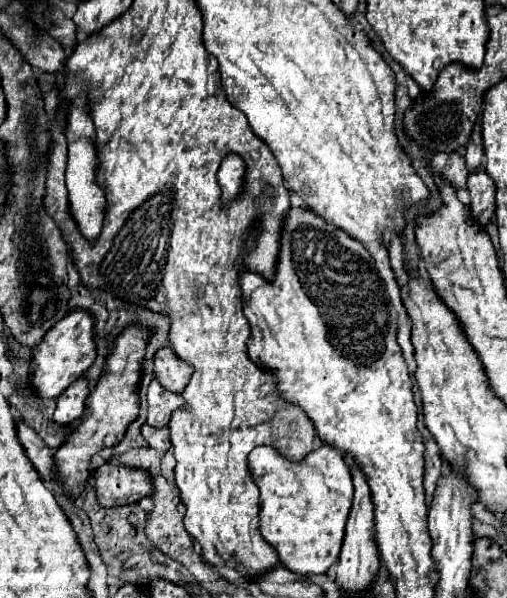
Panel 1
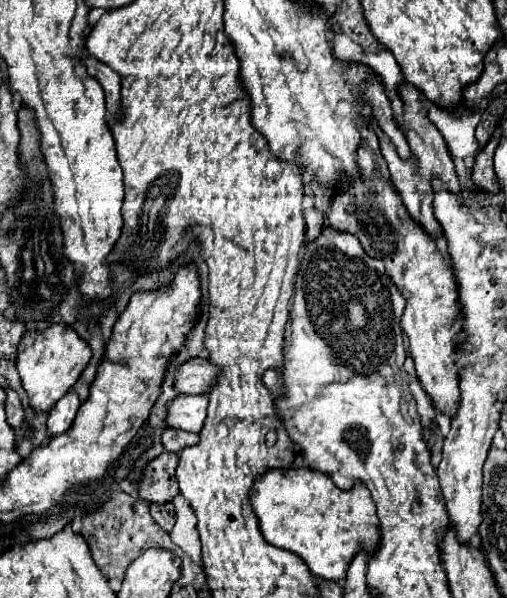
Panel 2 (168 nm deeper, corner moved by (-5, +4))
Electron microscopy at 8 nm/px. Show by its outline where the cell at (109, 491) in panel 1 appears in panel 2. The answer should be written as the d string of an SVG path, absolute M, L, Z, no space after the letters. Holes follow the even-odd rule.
M164 452L148 464L142 480L136 484L142 500L166 504L166 502L172 502L174 496L180 494L178 482L174 476L178 460L180 460L180 454Z

